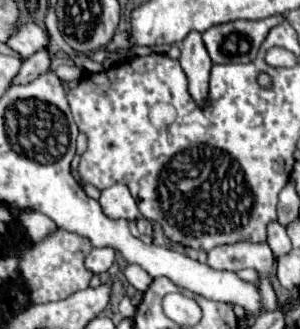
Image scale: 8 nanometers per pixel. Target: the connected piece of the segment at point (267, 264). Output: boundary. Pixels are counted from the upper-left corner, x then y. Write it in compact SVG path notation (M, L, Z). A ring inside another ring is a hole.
M237 242L237 244L223 244L215 246L209 252L209 266L215 270L241 270L241 268L255 268L259 272L259 286L261 286L261 304L267 312L279 306L277 294L271 286L271 268L273 268L275 256L267 242L261 244L249 244L249 242Z

